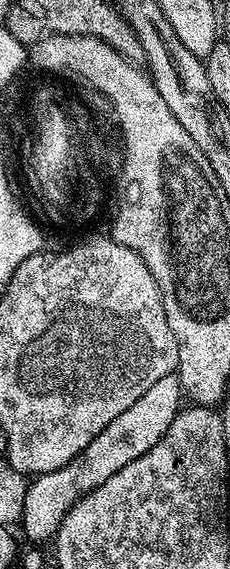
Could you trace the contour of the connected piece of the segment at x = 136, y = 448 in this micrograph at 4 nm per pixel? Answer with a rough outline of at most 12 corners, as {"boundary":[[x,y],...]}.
{"boundary":[[173,372],[67,466],[27,486],[20,524],[54,538],[70,507],[154,447],[181,410]]}

